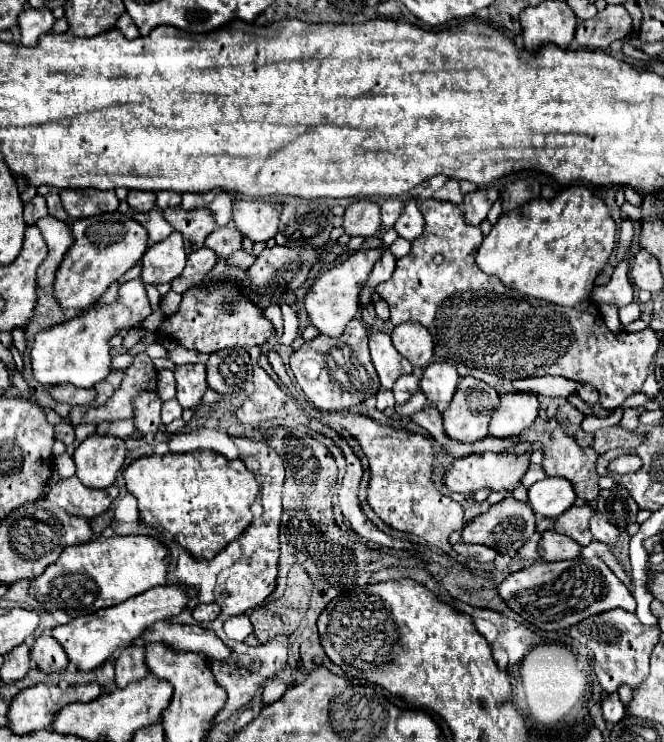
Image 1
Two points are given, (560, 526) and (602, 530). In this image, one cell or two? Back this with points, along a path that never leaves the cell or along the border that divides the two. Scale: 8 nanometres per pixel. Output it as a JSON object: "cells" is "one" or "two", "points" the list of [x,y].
{"cells":"two","points":[[594,540],[593,534],[590,530],[590,518],[594,515],[595,511]]}

